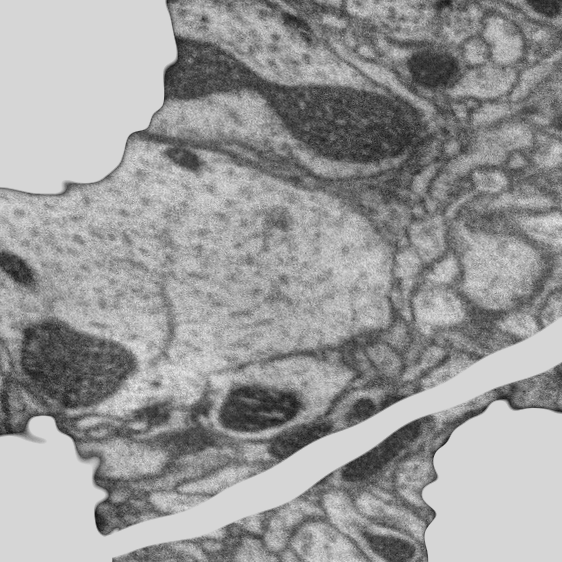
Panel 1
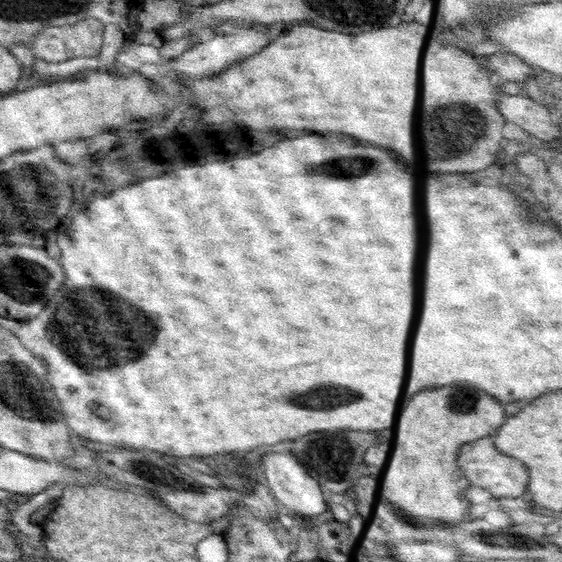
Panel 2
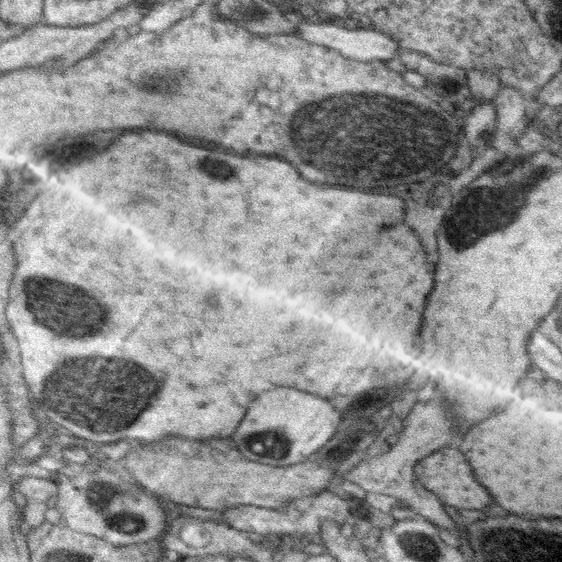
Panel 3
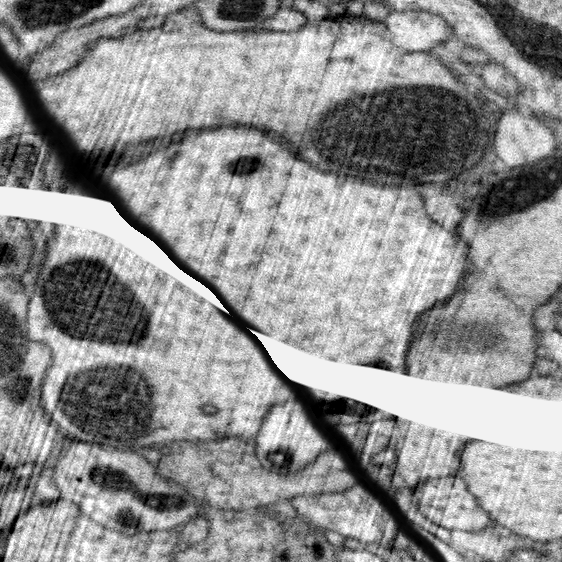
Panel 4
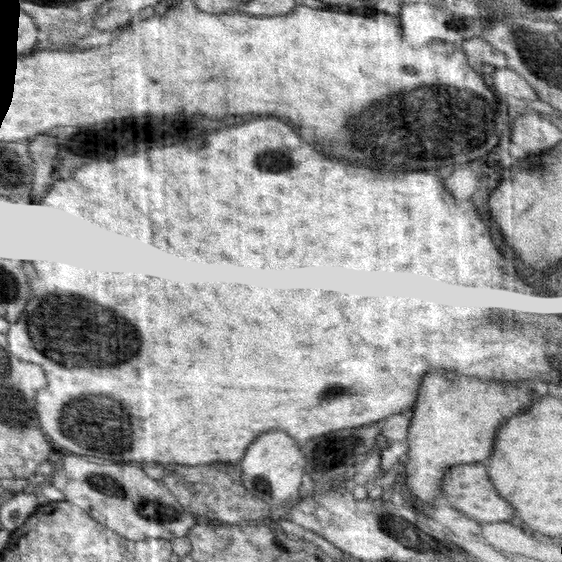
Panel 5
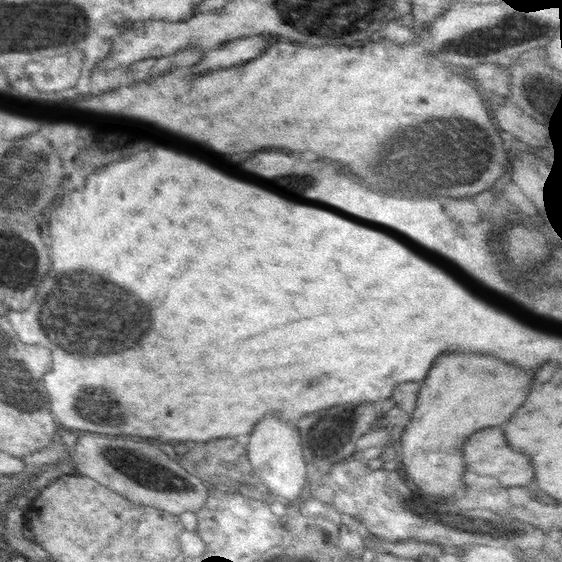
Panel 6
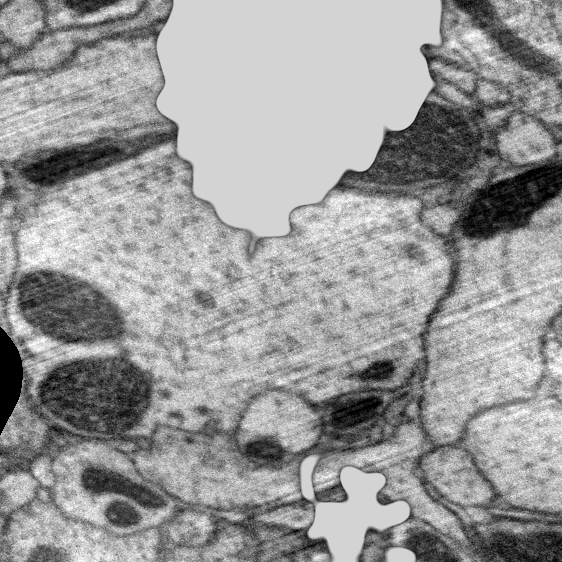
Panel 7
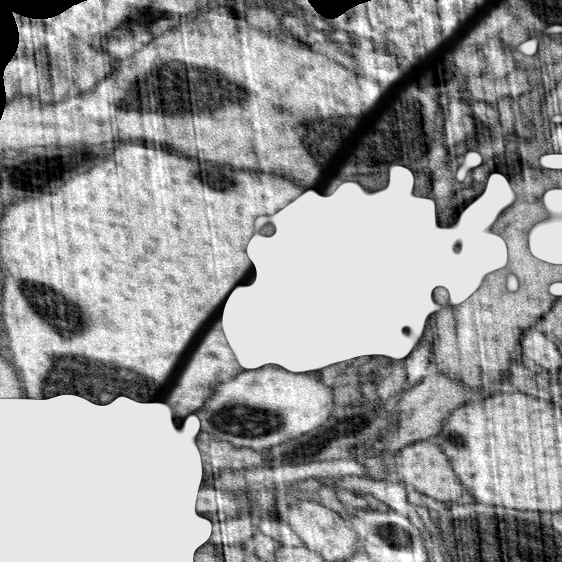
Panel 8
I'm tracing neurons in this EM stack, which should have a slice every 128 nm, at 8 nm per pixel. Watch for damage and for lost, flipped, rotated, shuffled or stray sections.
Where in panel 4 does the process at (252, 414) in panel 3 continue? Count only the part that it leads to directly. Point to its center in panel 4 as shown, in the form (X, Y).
(294, 434)

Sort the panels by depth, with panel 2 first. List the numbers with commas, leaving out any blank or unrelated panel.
2, 6, 5, 4, 7, 3, 8, 1

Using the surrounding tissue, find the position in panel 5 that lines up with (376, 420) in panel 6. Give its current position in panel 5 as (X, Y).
(367, 451)

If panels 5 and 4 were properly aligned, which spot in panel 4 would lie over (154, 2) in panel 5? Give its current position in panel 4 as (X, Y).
(141, 24)

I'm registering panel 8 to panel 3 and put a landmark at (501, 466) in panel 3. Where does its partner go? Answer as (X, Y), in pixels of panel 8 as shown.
(488, 457)

